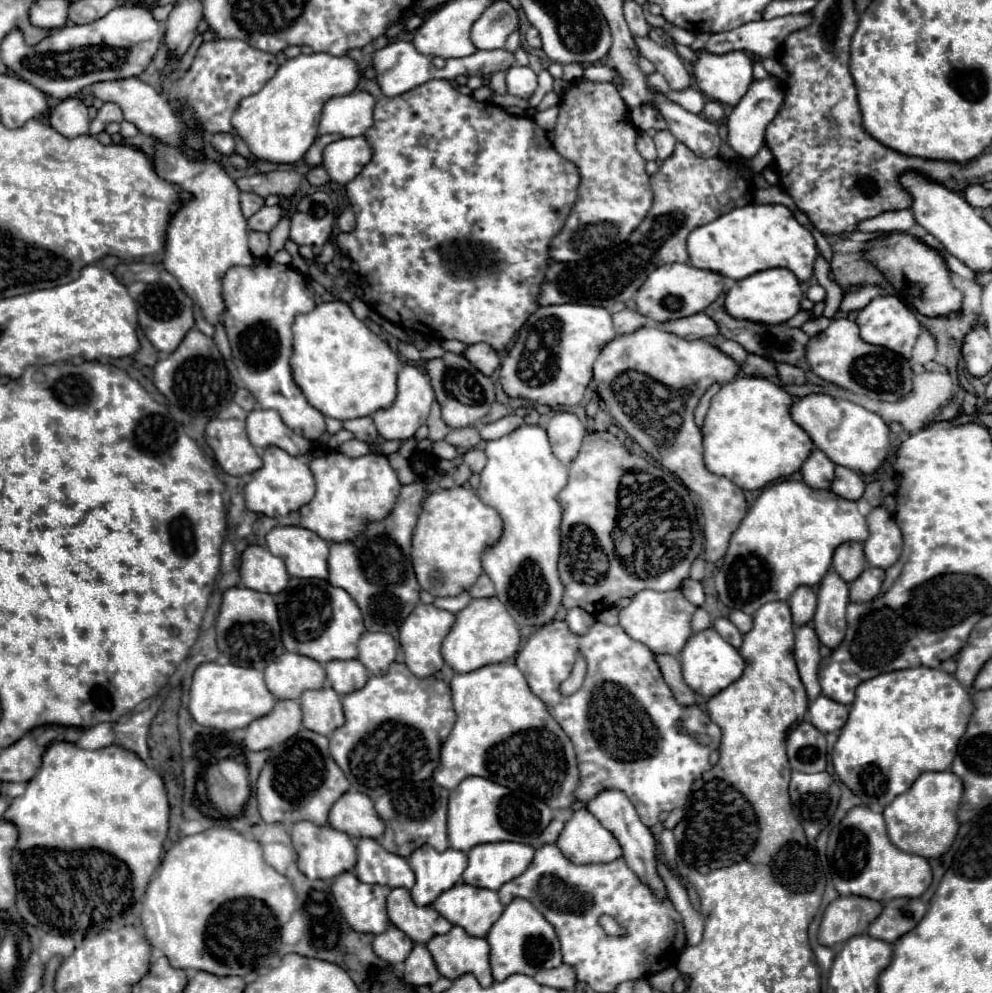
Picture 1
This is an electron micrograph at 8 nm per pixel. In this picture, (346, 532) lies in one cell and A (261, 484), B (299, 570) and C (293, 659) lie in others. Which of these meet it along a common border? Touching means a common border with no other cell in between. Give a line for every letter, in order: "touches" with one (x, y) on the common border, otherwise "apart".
A: touches (315, 485)
B: touches (314, 532)
C: apart

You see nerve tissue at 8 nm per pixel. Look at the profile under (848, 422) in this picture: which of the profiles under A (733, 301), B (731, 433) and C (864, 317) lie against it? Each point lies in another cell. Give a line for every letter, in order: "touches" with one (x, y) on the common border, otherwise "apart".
A: apart
B: touches (800, 426)
C: apart

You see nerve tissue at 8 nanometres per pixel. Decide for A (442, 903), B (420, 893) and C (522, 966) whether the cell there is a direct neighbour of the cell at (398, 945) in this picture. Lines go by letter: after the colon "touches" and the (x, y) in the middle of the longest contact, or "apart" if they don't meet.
A: apart
B: apart
C: apart

